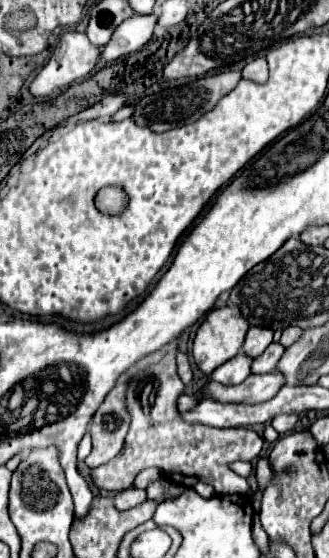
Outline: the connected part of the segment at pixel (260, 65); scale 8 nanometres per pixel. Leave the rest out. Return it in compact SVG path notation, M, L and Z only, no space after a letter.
M260 56L260 58L252 60L250 64L246 64L244 70L242 70L242 76L254 80L256 84L264 84L268 80L268 64L266 58Z

